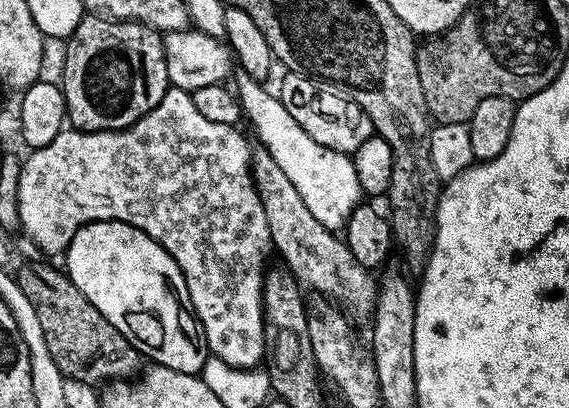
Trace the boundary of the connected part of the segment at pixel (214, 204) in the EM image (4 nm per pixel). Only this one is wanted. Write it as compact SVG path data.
M184 30L182 32L168 32L163 36L163 49L165 50L165 66L167 67L168 81L174 86L168 87L165 98L157 102L149 114L145 114L135 124L122 130L109 132L80 132L78 130L64 130L49 142L49 146L41 146L29 154L23 161L21 170L21 182L17 190L19 199L19 228L37 247L43 252L66 253L71 244L73 234L81 230L86 224L92 224L98 220L120 220L126 224L132 224L145 234L149 234L170 256L175 259L181 274L187 283L191 306L195 309L195 316L199 325L203 327L203 336L207 340L210 355L216 360L225 362L230 368L257 368L264 363L267 347L265 346L265 330L263 329L263 277L268 267L267 255L272 255L273 245L269 232L269 222L265 220L265 206L261 206L261 198L255 189L255 179L251 176L251 149L252 145L238 131L238 127L221 122L209 122L197 112L197 106L193 106L191 93L196 92L201 86L213 86L223 84L226 76L233 68L233 53L226 43L218 36L210 36L198 30Z

